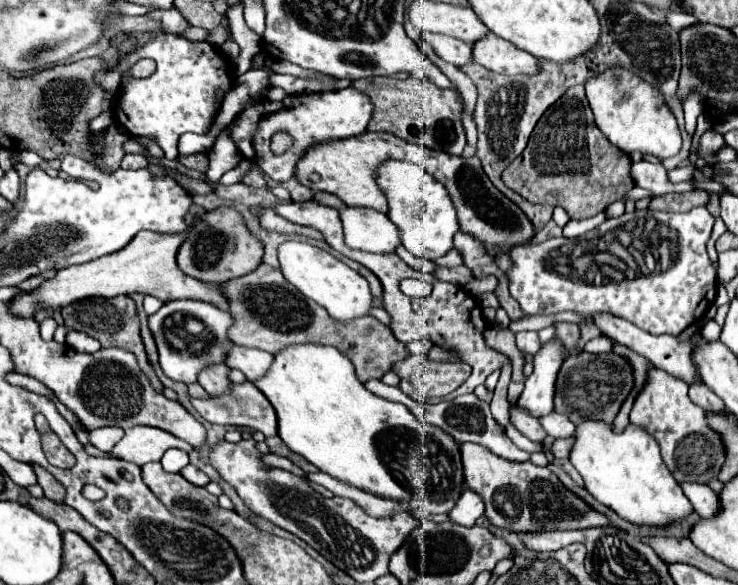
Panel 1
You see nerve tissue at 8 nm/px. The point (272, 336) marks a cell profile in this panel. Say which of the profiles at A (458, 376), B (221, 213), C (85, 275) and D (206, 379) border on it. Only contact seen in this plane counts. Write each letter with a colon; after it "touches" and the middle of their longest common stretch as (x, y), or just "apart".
A: touches (397, 360)
B: touches (240, 276)
C: touches (222, 296)
D: apart

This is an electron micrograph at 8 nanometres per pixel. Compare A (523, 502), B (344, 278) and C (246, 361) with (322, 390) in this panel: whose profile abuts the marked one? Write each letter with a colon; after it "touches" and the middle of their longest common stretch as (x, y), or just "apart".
A: touches (462, 465)
B: apart
C: touches (266, 369)

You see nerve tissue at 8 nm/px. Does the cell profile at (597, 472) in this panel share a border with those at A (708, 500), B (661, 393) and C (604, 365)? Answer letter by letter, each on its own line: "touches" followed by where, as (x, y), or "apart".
A: touches (686, 496)
B: touches (659, 449)
C: touches (594, 419)

